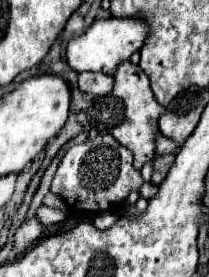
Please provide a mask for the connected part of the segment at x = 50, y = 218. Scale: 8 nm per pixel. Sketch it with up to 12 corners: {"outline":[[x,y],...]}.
{"outline":[[42,205],[36,217],[44,225],[62,223],[68,213]]}

